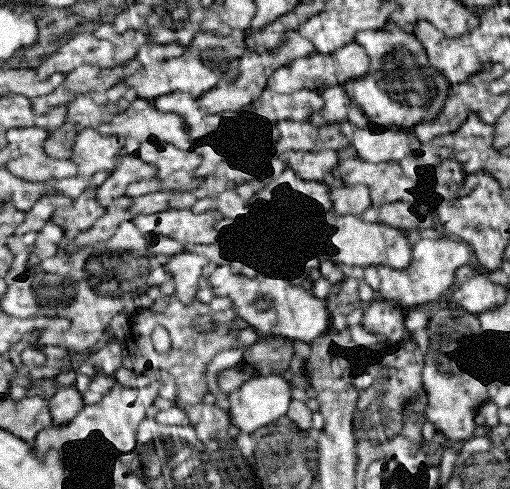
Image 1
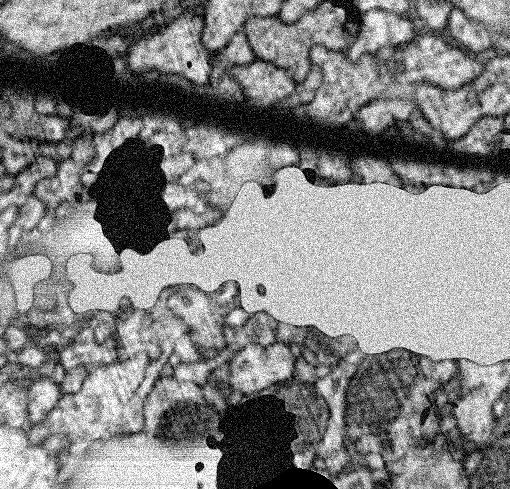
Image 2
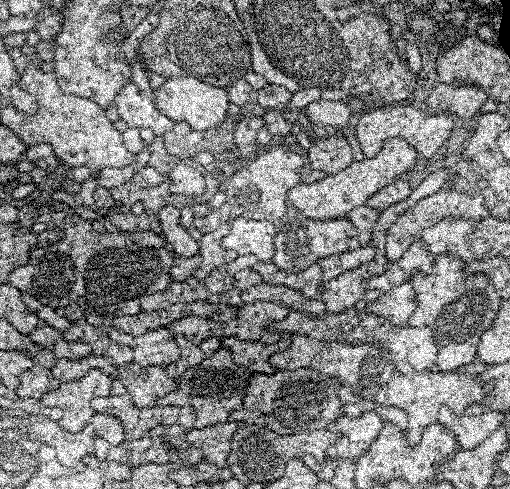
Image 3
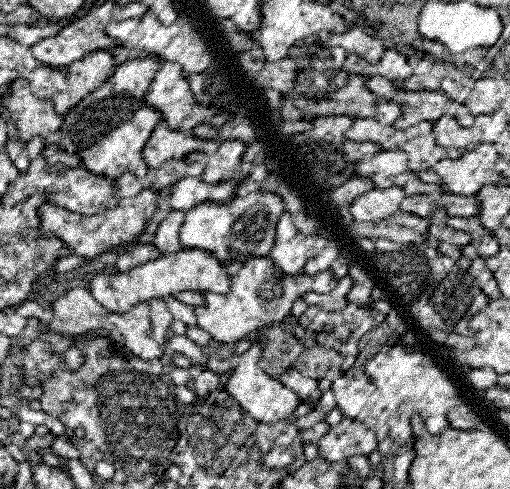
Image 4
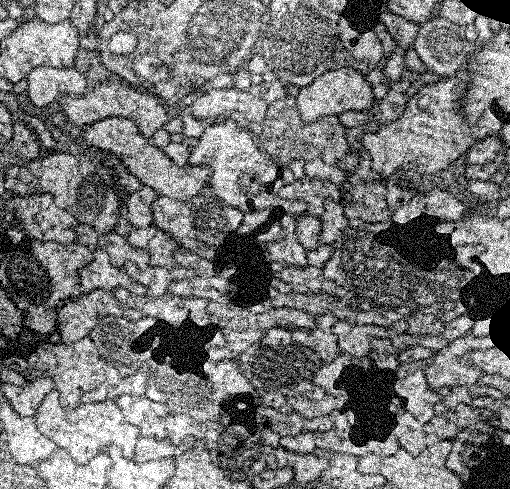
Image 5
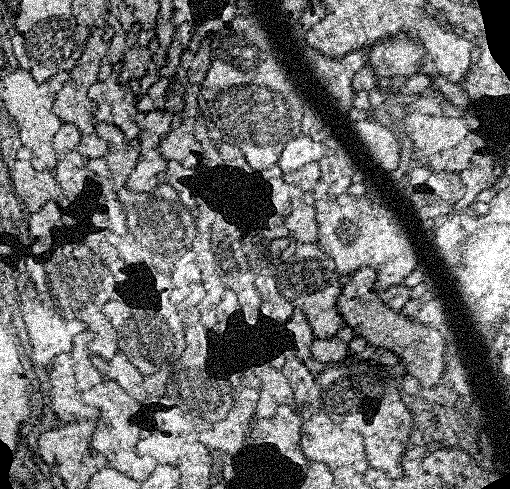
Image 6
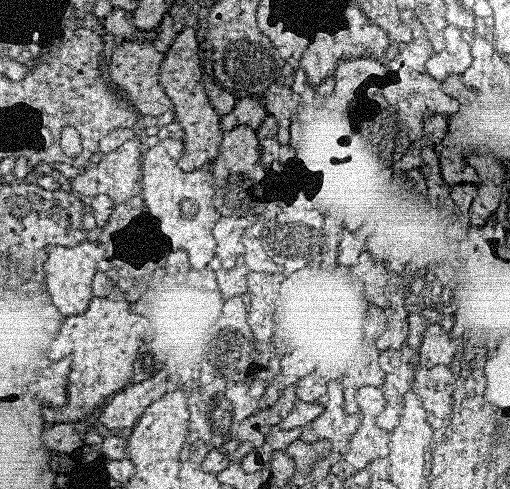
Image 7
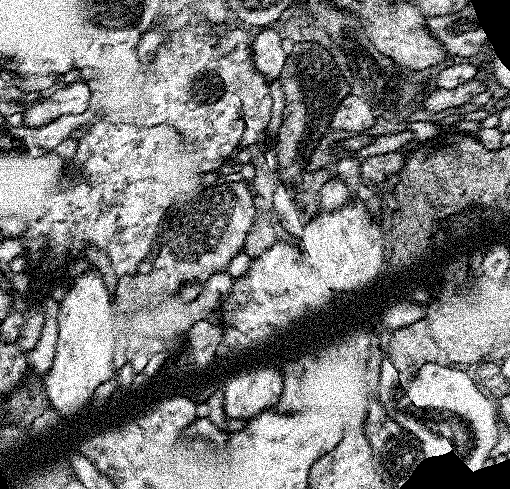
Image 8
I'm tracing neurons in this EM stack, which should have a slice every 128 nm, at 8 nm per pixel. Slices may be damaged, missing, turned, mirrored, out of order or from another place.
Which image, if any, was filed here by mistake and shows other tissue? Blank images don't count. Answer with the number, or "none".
8

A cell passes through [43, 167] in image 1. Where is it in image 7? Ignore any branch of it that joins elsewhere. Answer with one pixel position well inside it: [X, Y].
[336, 425]

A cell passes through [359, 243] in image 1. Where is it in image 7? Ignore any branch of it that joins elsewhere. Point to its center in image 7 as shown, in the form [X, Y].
[180, 74]

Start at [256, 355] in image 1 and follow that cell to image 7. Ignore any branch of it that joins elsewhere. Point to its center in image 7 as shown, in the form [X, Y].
[118, 173]

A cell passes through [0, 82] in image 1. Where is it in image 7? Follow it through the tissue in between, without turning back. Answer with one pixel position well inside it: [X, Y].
[404, 466]

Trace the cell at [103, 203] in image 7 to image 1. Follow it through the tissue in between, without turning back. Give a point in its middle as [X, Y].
[301, 415]

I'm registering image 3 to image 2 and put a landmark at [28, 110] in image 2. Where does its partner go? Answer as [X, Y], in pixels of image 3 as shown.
[76, 409]

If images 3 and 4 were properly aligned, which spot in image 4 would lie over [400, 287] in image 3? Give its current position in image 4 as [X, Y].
[168, 150]

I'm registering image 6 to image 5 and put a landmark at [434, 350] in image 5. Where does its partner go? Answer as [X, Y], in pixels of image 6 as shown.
[153, 69]

